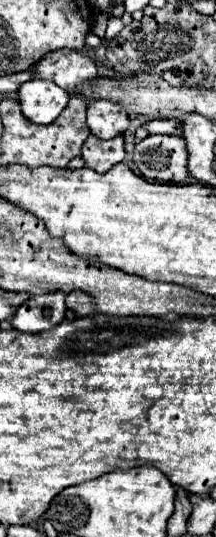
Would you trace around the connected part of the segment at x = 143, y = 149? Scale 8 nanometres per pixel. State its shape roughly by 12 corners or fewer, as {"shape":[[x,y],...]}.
{"shape":[[148,135],[134,147],[144,179],[182,183],[186,141]]}

